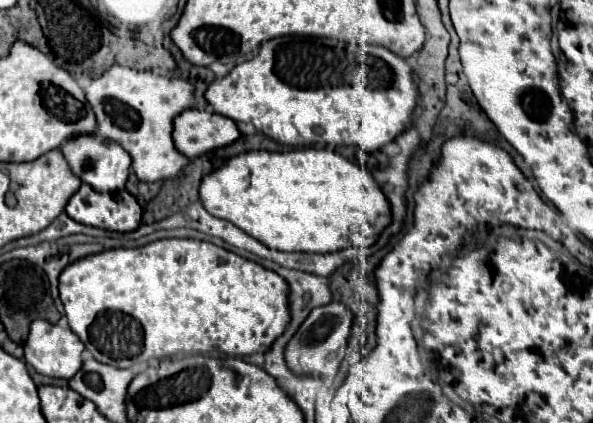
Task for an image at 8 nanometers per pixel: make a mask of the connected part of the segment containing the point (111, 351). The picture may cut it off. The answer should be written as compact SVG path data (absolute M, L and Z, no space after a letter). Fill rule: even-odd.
M161 239L161 241L153 241L153 243L149 243L145 247L137 247L137 249L109 249L109 251L91 255L91 257L83 257L81 261L75 261L63 269L63 273L59 277L59 293L61 293L61 301L65 307L65 315L69 319L69 327L85 343L85 349L99 363L119 367L119 369L131 369L137 365L145 365L149 359L165 359L165 357L171 357L177 353L197 355L197 353L221 351L225 355L235 355L235 357L267 353L271 349L271 343L277 341L279 335L283 335L283 331L291 319L289 317L289 285L285 283L285 279L281 279L281 275L265 269L263 265L259 265L255 261L247 261L237 253L231 253L213 243L205 243L205 241L197 241L197 239Z

